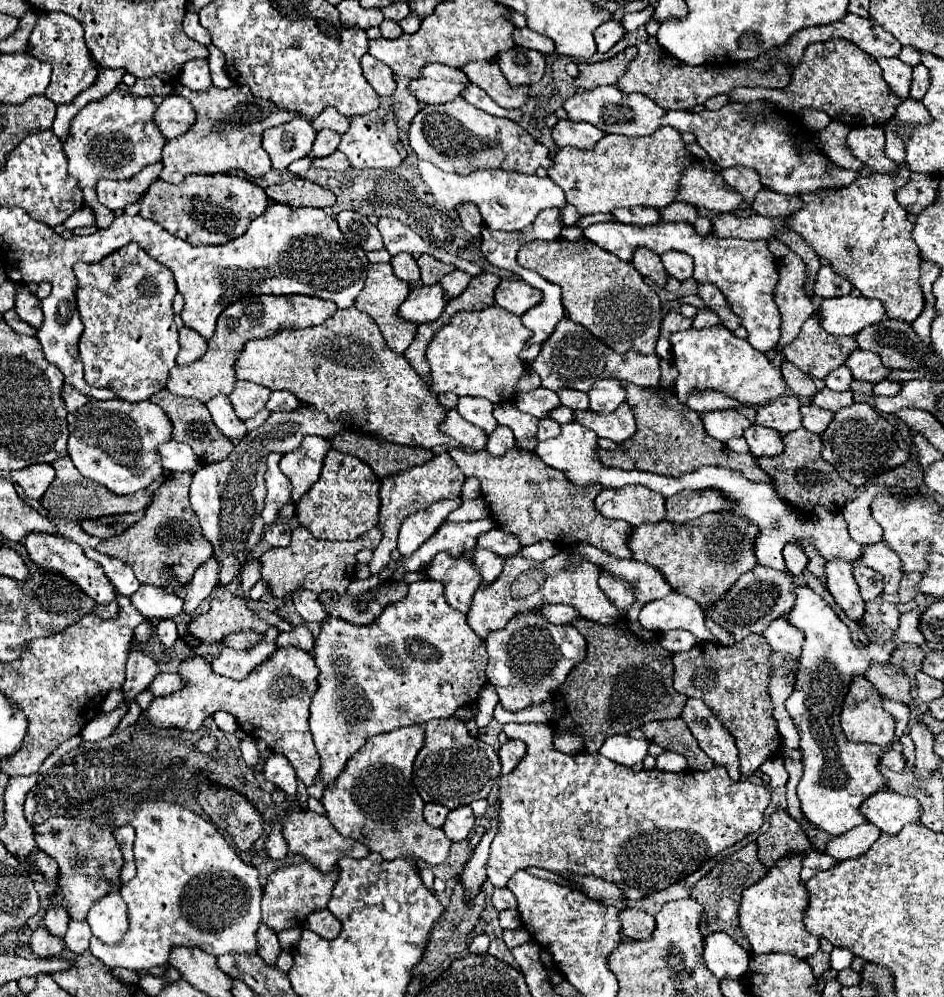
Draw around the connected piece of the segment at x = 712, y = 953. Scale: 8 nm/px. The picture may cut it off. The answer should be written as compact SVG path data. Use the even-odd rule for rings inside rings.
M719 932L705 938L703 958L711 974L715 974L719 980L725 976L739 978L749 969L750 953L739 948L727 934Z

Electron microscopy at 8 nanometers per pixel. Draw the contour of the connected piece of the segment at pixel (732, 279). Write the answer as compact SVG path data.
M597 222L583 228L583 236L595 242L599 248L615 254L621 262L631 262L635 248L645 248L663 254L669 250L679 250L691 254L695 260L695 280L699 284L711 282L729 300L731 310L741 318L745 330L749 332L749 344L755 350L773 350L779 342L779 310L773 302L773 288L777 282L775 258L767 252L765 240L735 240L735 238L701 238L691 224L681 222L659 222L659 226L647 226L647 230L637 230L637 226L627 226L619 222Z

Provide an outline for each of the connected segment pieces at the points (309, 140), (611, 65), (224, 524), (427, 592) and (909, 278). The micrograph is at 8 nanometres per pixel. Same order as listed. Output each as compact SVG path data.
M293 118L283 126L275 126L263 134L263 148L271 156L275 170L285 170L291 162L311 154L315 128L307 118Z
M629 46L623 52L619 52L615 58L595 62L595 64L579 64L579 76L575 78L575 86L583 90L593 90L597 86L605 84L615 84L619 74L627 70L629 62L637 56L637 48Z
M301 406L291 414L271 414L259 428L251 430L233 450L233 454L215 464L207 464L193 474L189 500L191 510L195 512L203 538L213 546L213 558L219 562L219 586L229 586L233 578L239 576L247 555L255 548L263 534L263 518L261 512L265 508L265 480L263 474L267 470L267 454L271 450L291 452L299 448L301 440L309 434L323 436L339 434L349 426L349 414L339 418L339 422L331 422L319 410L311 410L311 406Z
M431 580L409 584L407 596L387 606L383 614L367 626L329 618L323 622L321 634L315 640L313 658L321 674L319 688L311 702L309 726L321 756L317 780L327 784L343 772L345 762L359 752L371 736L409 724L423 724L433 718L449 718L457 708L475 704L479 690L487 682L485 666L489 660L485 640L471 630L463 612L457 612L447 604L443 586Z
M907 98L897 106L893 122L887 124L885 136L887 156L897 162L899 174L871 174L859 176L849 186L817 190L811 194L801 194L803 208L789 218L789 230L797 232L819 258L829 260L835 274L843 274L865 298L875 298L885 306L889 318L913 322L923 310L923 292L919 286L919 248L911 238L913 222L907 210L895 200L895 190L903 186L909 178L909 168L905 164L903 140L895 134L899 124L923 124L927 122L927 112L923 104Z

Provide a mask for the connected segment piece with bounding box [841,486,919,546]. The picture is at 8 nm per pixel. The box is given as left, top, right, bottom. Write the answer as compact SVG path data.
M867 486L855 500L847 502L847 506L843 506L841 514L847 520L847 528L849 528L849 536L863 546L875 544L881 540L881 526L873 520L871 516L871 502L875 496L879 494L899 494L901 498L909 500L913 496L919 494L919 490L911 488L901 488L901 486L893 486L893 488L883 488L883 486Z

